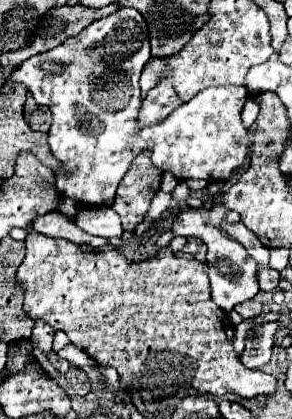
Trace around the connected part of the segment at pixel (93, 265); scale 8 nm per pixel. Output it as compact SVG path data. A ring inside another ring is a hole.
M30 232L26 236L26 260L22 262L22 266L16 272L18 282L24 284L26 288L26 298L24 298L24 312L32 318L32 320L44 320L46 324L50 324L56 330L66 332L66 336L70 338L70 342L74 346L78 346L82 352L86 352L90 358L94 358L100 366L106 368L114 368L120 374L120 384L124 390L132 392L136 390L142 398L142 402L162 402L166 398L170 398L172 394L180 392L180 390L198 390L200 394L210 394L210 396L222 396L226 392L234 392L242 398L254 398L258 394L272 394L276 390L276 380L260 370L248 370L246 366L242 366L242 362L238 360L236 352L232 350L232 338L234 338L234 326L228 320L228 314L218 308L212 298L210 298L210 282L208 282L208 264L200 262L200 260L188 260L182 256L174 256L174 254L156 254L154 258L142 260L142 262L126 262L126 258L116 252L116 250L106 250L106 252L96 252L96 254L82 254L82 250L78 250L78 246L70 240L64 238L50 238L38 232Z

